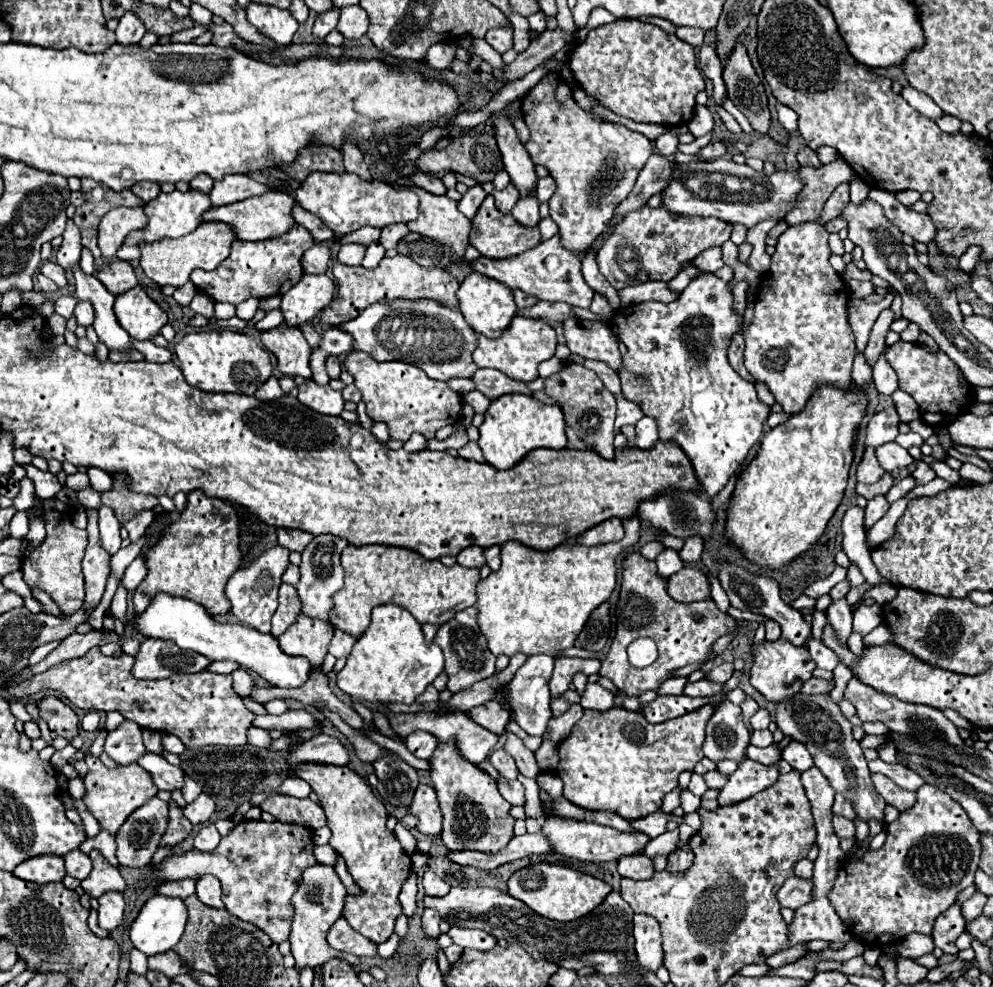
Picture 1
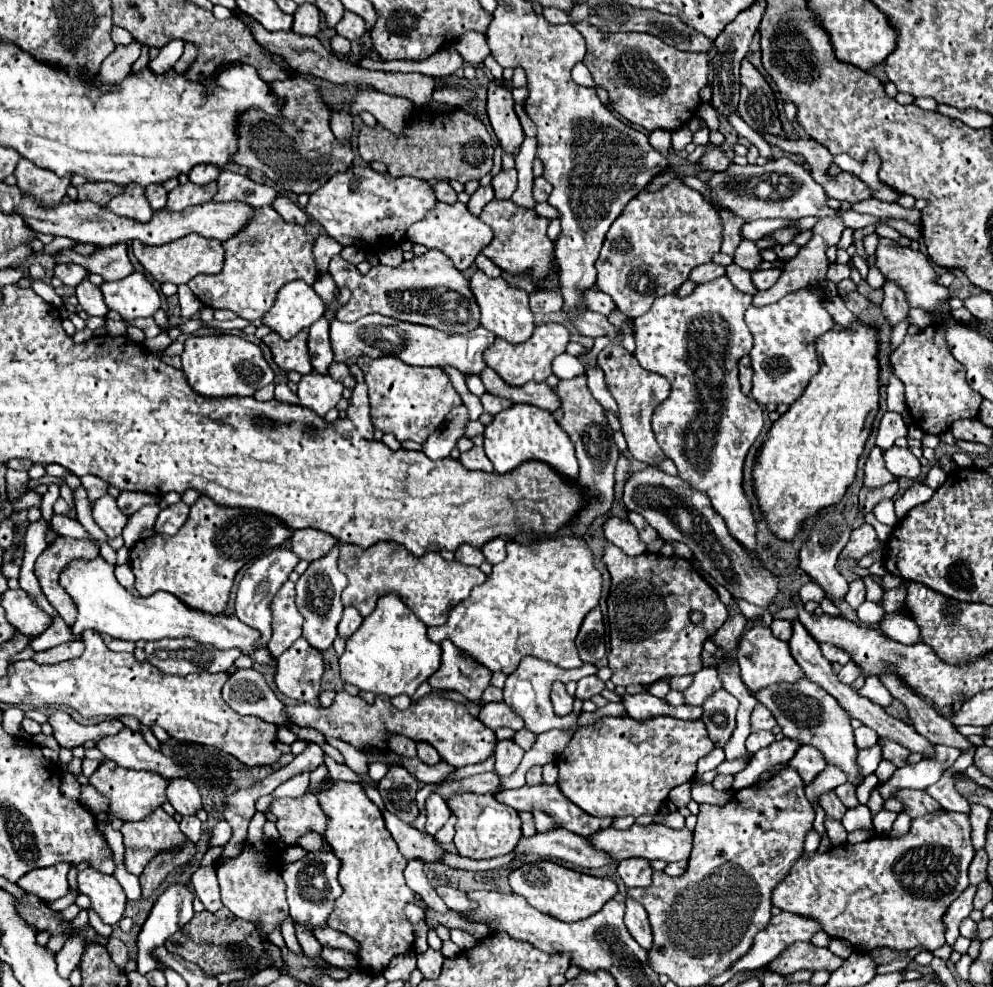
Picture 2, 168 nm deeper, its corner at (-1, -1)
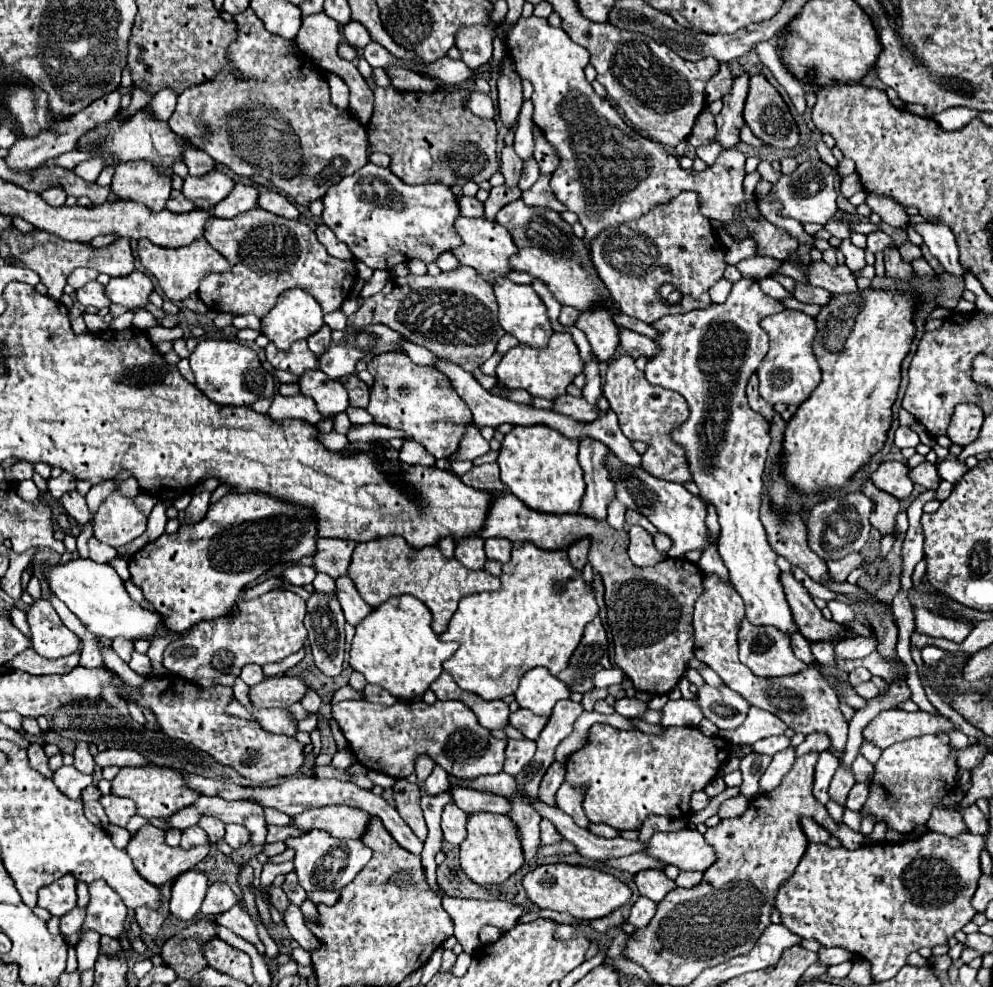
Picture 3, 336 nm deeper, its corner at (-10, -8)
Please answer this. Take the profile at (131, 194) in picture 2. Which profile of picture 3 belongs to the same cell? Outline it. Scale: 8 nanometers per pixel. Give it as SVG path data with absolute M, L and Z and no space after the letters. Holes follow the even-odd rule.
M130 161L116 165L112 191L122 201L148 205L154 213L162 211L170 197L170 175L162 175L146 161Z

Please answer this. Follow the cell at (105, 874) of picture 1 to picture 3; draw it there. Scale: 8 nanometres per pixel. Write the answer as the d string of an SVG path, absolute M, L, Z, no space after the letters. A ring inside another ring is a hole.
M92 929L80 931L80 939L76 943L76 955L78 955L78 971L88 971L94 967L96 957L100 955L100 935Z

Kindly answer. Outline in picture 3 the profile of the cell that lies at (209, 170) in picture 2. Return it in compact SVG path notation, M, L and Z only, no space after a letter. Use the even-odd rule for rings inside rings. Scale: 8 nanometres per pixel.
M188 147L184 151L184 163L186 163L190 175L194 175L194 177L202 177L202 175L210 173L212 169L216 169L216 163L212 161L212 157L200 149L194 149L194 147L192 149Z

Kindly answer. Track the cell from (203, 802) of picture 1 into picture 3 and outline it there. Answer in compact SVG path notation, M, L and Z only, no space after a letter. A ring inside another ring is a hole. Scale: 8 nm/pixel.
M198 825L188 827L188 829L182 831L182 841L180 841L180 847L182 849L192 849L196 845L208 845L208 843L210 841L208 841L206 833L202 833L202 829Z

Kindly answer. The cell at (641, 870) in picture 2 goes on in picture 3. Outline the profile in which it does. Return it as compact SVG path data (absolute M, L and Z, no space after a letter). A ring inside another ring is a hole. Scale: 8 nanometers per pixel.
M644 869L644 871L638 871L636 877L634 877L634 883L640 891L640 895L660 903L664 899L664 895L676 887L674 881L670 881L662 869Z

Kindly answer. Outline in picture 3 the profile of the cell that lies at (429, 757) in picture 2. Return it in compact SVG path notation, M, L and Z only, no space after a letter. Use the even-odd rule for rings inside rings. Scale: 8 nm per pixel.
M436 765L436 767L432 769L432 773L430 773L430 777L424 781L424 791L426 791L428 795L438 795L438 793L448 791L448 789L450 789L448 773L446 773L440 765Z

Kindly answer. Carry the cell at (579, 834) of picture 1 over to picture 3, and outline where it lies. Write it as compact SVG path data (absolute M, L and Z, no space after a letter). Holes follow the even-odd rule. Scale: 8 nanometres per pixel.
M680 829L680 831L656 831L646 843L646 855L662 861L666 865L676 865L680 871L706 871L714 863L714 849L704 841L704 837L694 829Z

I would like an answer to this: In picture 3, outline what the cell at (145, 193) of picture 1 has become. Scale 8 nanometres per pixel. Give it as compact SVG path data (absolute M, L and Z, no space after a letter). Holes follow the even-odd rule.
M172 191L172 193L170 193L170 199L168 199L168 203L166 203L166 209L172 211L172 213L186 213L186 211L192 211L192 209L196 209L196 207L194 207L194 203L190 203L190 201L182 195L182 191Z

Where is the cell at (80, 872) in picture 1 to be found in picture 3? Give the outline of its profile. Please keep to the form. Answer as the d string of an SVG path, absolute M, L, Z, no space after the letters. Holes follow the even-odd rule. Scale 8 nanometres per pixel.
M94 881L88 885L90 889L90 903L86 907L86 919L82 923L82 929L96 929L100 935L118 937L124 933L124 921L126 921L126 905L122 905L122 899L106 881Z

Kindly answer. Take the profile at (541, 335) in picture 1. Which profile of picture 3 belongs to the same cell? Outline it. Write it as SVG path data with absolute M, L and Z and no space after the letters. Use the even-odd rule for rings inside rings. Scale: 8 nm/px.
M554 333L550 343L540 351L528 345L512 347L496 367L498 381L508 389L526 389L532 397L558 397L566 393L566 387L572 379L582 373L584 361L578 355L578 347L570 333Z

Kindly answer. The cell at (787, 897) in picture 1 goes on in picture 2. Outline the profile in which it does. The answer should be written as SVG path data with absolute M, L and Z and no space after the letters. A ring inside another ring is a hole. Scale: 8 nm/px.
M939 810L925 818L915 818L911 830L899 838L873 836L861 844L833 846L829 852L815 852L811 858L803 852L791 872L773 888L771 902L783 912L813 918L831 938L847 940L855 950L873 952L889 948L895 952L925 946L929 952L945 944L943 916L951 902L969 886L967 868L975 856L971 844L971 824L967 814Z

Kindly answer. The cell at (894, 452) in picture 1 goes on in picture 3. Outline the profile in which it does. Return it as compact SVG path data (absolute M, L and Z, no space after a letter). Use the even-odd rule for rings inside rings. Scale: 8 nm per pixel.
M924 461L924 463L920 463L918 467L914 467L914 469L910 469L908 471L908 477L910 477L910 481L914 483L914 485L922 485L922 487L926 487L926 489L936 489L938 485L940 485L940 477L938 477L938 471L936 471L936 465L932 465L932 463L928 463L928 461Z

